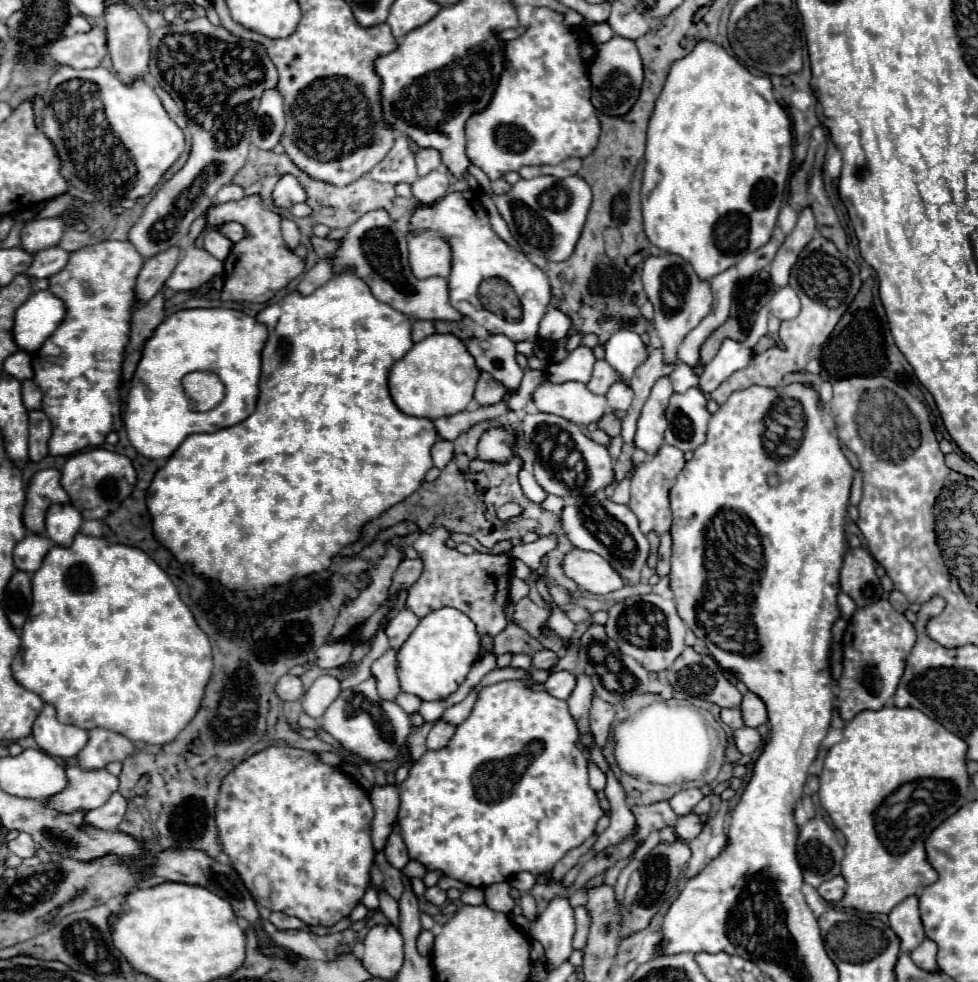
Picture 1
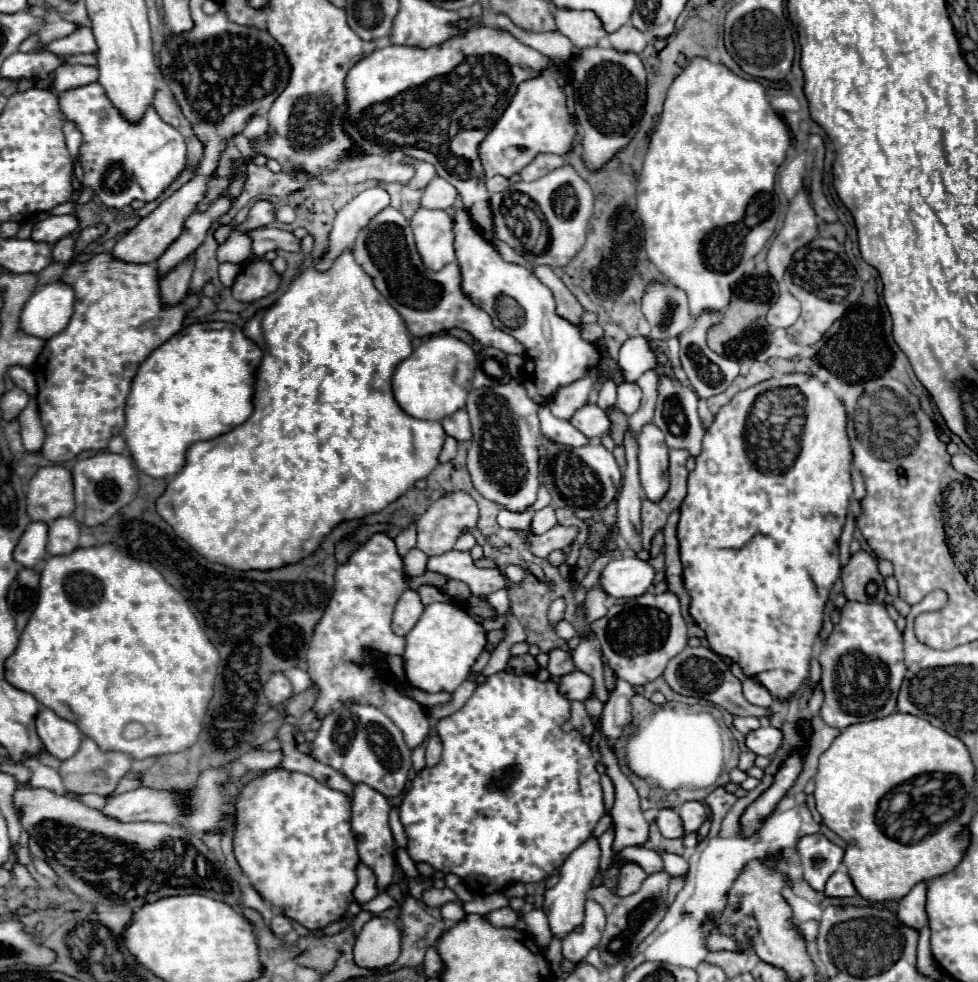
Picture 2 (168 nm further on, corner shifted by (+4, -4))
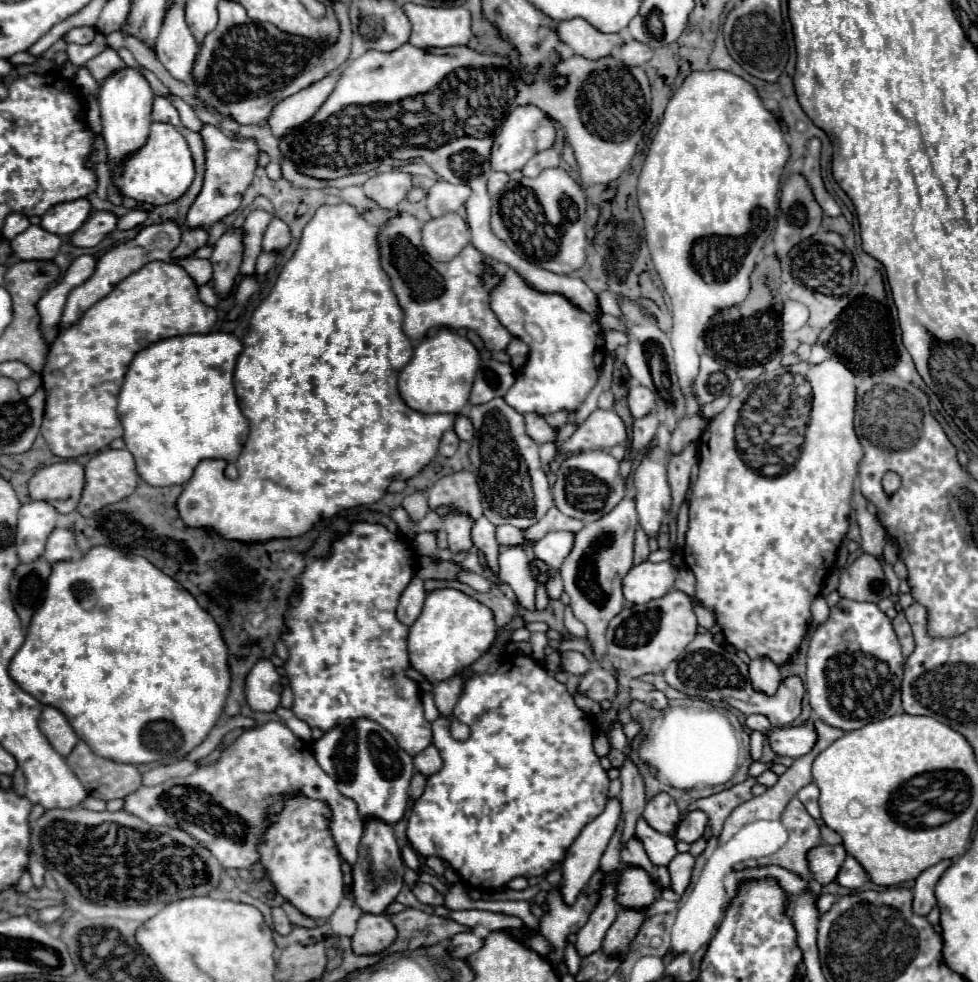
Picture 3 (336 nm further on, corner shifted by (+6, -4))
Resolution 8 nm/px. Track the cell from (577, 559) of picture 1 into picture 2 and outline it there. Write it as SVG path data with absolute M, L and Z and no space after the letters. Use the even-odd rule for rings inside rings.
M622 556L618 560L610 560L600 574L600 586L612 598L638 598L654 584L654 568L636 558Z

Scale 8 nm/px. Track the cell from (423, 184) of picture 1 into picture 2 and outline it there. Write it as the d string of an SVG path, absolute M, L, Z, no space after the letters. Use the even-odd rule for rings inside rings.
M434 178L426 188L422 196L422 206L430 210L448 210L454 206L458 198L458 190L444 178Z

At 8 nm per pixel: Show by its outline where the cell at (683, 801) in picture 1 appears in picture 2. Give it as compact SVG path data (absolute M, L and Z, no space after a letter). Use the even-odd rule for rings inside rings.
M686 802L678 808L678 814L684 822L684 832L698 832L698 828L702 826L702 822L706 820L706 810L700 802Z

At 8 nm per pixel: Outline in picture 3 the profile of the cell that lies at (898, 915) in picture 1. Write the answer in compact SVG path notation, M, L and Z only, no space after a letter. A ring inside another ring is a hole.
M950 860L938 862L936 866L924 870L916 882L914 882L914 898L912 898L912 910L914 914L922 914L926 916L934 906L936 906L936 898L934 898L934 886L938 882L938 878L942 876L942 872L950 866Z

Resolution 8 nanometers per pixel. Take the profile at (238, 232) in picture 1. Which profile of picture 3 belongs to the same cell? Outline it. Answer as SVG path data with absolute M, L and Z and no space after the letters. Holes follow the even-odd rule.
M398 212L390 220L380 226L378 232L378 250L380 250L380 266L390 278L390 286L398 298L400 308L404 310L404 332L412 340L422 340L430 328L466 328L474 330L486 344L490 352L502 352L512 340L512 334L492 318L492 310L488 306L488 296L492 286L498 282L494 276L486 276L486 282L480 284L478 276L486 272L482 264L482 254L466 246L456 258L450 262L434 262L420 244L420 228L418 222L408 212Z

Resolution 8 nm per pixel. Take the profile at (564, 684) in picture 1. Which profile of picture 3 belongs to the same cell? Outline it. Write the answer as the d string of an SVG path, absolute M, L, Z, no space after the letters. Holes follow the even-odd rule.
M600 666L588 670L582 678L580 678L580 684L578 684L578 694L582 696L588 696L596 702L602 702L602 700L612 700L616 694L618 694L618 684L616 684L616 678L614 678L614 672L608 672Z

